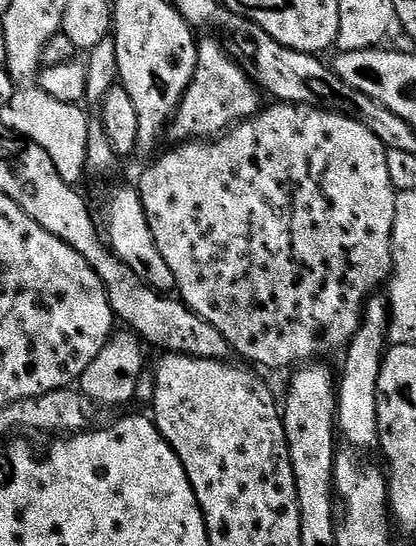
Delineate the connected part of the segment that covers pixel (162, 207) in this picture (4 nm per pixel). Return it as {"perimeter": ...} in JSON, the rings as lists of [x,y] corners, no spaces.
{"perimeter":[[[273,103],[273,106],[262,108],[253,117],[246,117],[244,121],[239,121],[228,131],[220,134],[216,139],[190,139],[184,143],[177,143],[172,146],[174,149],[170,153],[165,153],[145,174],[141,177],[141,182],[136,182],[135,188],[141,197],[141,206],[147,217],[147,223],[151,229],[151,235],[155,237],[155,247],[159,247],[159,255],[163,255],[163,260],[167,262],[167,267],[171,269],[173,276],[173,285],[179,294],[180,300],[184,301],[185,306],[195,315],[199,315],[203,319],[207,319],[207,323],[211,323],[211,327],[215,327],[215,331],[219,331],[219,335],[223,335],[223,339],[227,339],[230,350],[234,354],[238,353],[246,362],[254,361],[257,365],[266,365],[269,369],[285,369],[292,361],[296,363],[309,363],[320,353],[325,353],[328,349],[333,349],[336,345],[344,346],[353,334],[361,327],[363,320],[362,313],[365,308],[365,302],[369,300],[373,289],[386,276],[387,270],[390,268],[390,249],[392,247],[392,223],[395,217],[395,205],[397,193],[391,183],[391,177],[387,175],[387,150],[383,143],[379,143],[379,139],[375,139],[375,135],[371,131],[367,131],[367,127],[363,127],[363,123],[355,123],[355,119],[344,117],[341,113],[332,113],[326,109],[316,109],[310,105],[287,105],[284,103]]]}

